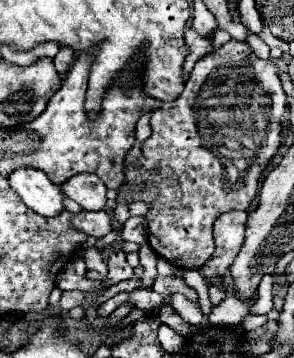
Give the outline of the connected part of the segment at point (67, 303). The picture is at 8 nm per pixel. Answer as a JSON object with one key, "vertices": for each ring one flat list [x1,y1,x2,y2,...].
{"vertices":[[65,291,61,295,61,301,59,301,59,305,63,307,63,311,69,311,69,309,73,309,77,305,85,305,85,303,87,303,87,297,81,291]]}

